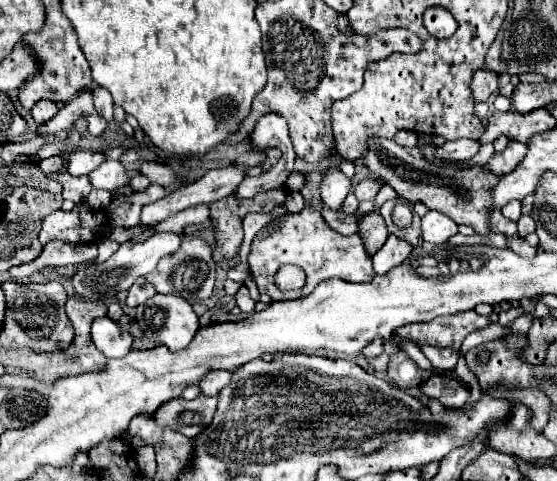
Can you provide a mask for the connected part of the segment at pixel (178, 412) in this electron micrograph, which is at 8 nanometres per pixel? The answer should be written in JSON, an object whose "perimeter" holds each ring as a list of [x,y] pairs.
{"perimeter":[[[200,394],[194,400],[184,398],[170,400],[170,404],[162,404],[162,408],[154,412],[154,420],[158,420],[158,424],[180,422],[182,434],[194,438],[200,432],[204,432],[208,424],[212,424],[216,404],[218,404],[216,398],[208,398],[204,394]]]}

